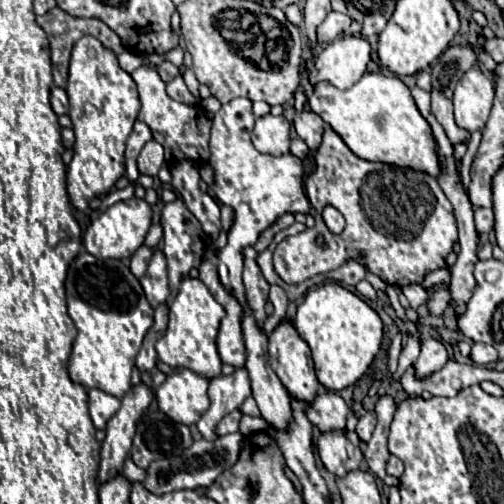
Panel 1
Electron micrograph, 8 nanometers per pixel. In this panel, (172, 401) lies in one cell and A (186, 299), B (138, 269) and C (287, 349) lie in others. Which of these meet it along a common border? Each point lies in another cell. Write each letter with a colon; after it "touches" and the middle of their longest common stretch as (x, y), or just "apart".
A: touches (193, 371)
B: apart
C: apart

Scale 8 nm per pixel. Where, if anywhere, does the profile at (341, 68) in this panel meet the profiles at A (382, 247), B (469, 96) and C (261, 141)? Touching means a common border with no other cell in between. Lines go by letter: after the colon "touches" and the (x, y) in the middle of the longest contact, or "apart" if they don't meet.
A: apart
B: apart
C: apart

